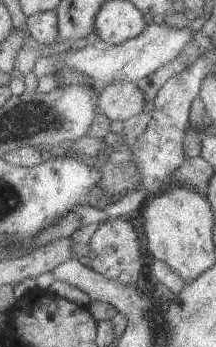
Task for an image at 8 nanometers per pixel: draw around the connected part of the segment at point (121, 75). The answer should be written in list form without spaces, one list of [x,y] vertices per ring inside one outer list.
[[[160,19],[147,23],[145,29],[136,37],[120,42],[118,45],[108,45],[103,41],[96,41],[93,45],[85,45],[83,49],[72,49],[70,52],[59,53],[57,69],[71,68],[78,73],[87,75],[95,84],[113,84],[114,82],[133,82],[154,73],[159,67],[170,63],[184,50],[192,39],[189,29],[175,29],[169,27]]]

